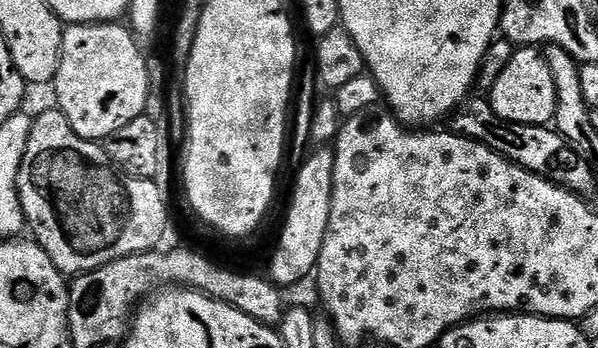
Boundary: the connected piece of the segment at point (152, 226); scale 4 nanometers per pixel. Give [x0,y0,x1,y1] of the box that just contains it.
[16,108,170,275]

